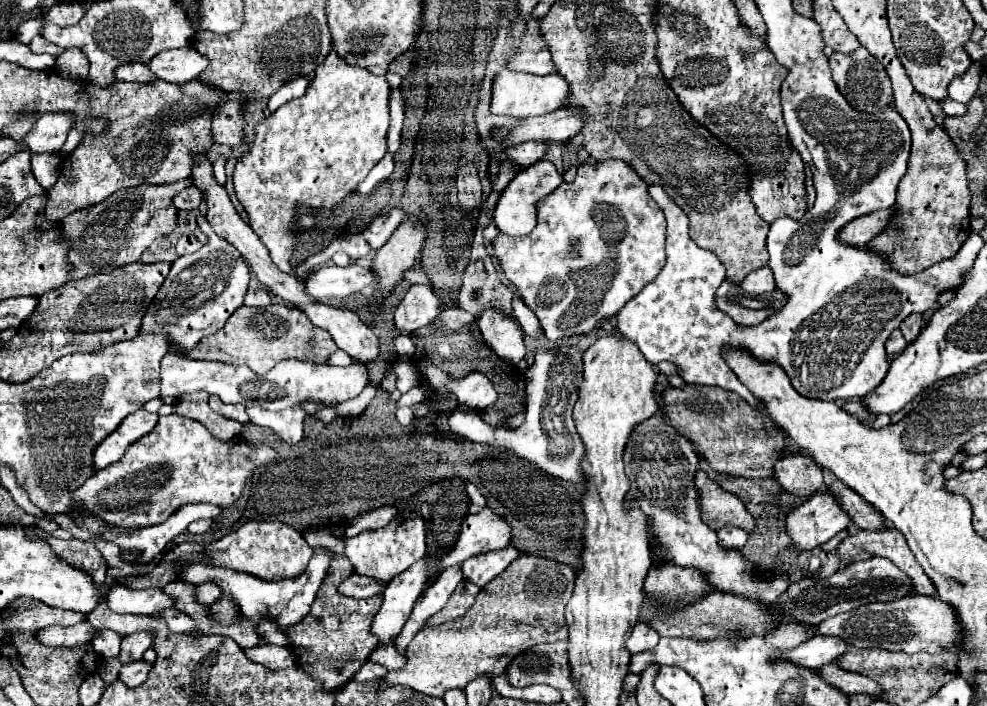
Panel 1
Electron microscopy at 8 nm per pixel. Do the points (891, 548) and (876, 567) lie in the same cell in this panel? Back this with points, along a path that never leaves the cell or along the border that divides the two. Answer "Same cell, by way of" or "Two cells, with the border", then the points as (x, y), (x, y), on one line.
Two cells, with the border (874, 557), (889, 559), (895, 566), (903, 570), (912, 580), (912, 587), (915, 589), (914, 595)

